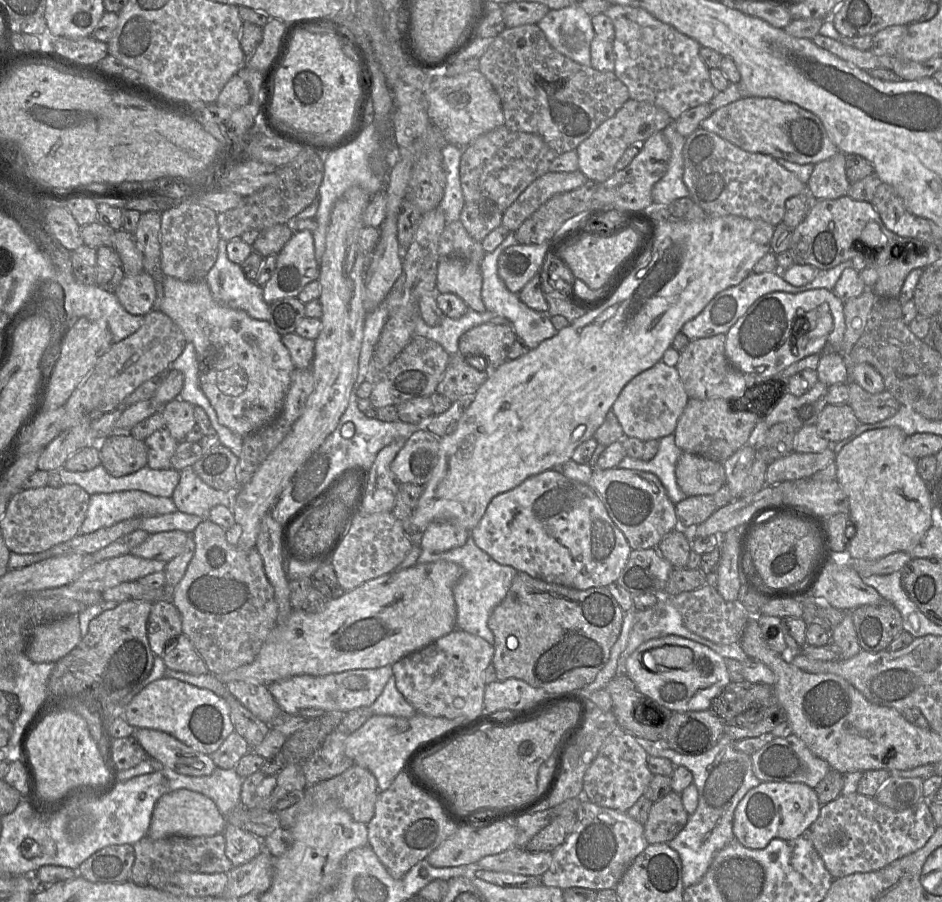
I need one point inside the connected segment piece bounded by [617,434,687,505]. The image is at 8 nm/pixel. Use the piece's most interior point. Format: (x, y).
(663, 465)

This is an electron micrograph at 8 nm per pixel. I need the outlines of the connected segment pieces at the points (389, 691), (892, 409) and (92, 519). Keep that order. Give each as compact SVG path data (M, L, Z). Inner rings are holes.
M393 676L388 680L382 693L370 706L370 709L373 715L403 718L412 717L416 713L414 707L398 691Z
M847 382L849 386L848 404L852 407L861 424L874 424L895 415L900 402L888 391L872 394L856 382Z
M139 490L92 494L78 534L89 534L132 517L176 511L177 507L171 497L153 496Z

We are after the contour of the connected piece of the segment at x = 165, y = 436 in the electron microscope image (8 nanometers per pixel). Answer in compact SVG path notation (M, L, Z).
M162 428L144 440L147 446L147 466L151 469L170 469L171 458L179 442Z

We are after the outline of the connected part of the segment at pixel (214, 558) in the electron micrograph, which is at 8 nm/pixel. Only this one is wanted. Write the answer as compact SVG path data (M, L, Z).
M208 519L202 520L191 536L195 542L195 551L184 576L170 591L170 600L181 615L182 634L203 658L208 671L219 675L249 664L256 658L276 625L278 606L263 561L255 547L243 550L231 545L226 539L225 530Z

